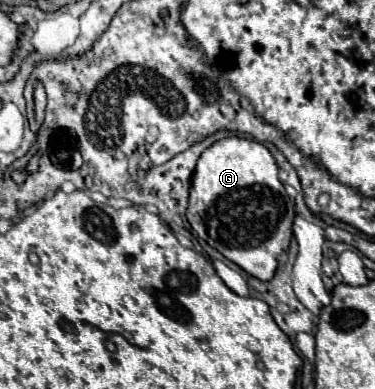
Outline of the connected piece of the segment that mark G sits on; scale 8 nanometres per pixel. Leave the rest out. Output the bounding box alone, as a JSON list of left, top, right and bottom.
[185,137,295,281]

